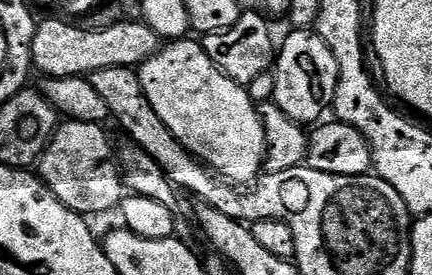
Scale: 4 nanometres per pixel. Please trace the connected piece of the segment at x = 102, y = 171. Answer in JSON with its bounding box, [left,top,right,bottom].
[37,119,125,218]

